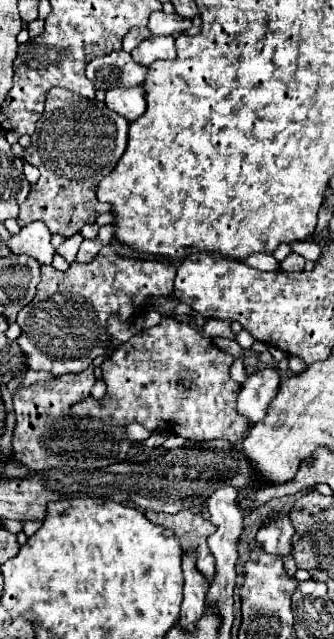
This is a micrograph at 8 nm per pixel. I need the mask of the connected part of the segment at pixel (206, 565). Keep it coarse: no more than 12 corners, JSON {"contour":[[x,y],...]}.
{"contour":[[195,512],[145,514],[169,528],[183,552],[197,554],[201,574],[213,578],[213,554],[207,548],[215,526]]}

